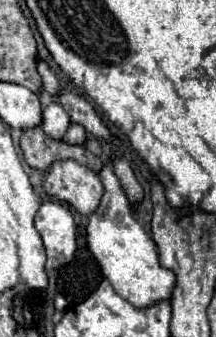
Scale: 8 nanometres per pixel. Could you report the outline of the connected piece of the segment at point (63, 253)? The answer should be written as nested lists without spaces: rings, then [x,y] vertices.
[[[43,202],[37,216],[35,228],[43,240],[47,262],[45,268],[53,270],[65,266],[73,260],[77,242],[75,242],[75,222],[67,206],[59,202]]]

